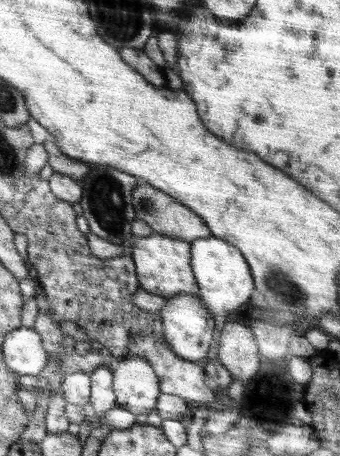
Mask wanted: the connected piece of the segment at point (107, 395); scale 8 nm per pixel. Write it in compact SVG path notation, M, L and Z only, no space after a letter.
M99 366L90 372L90 404L94 408L95 424L103 422L105 412L119 407L115 392L111 388L113 371Z

